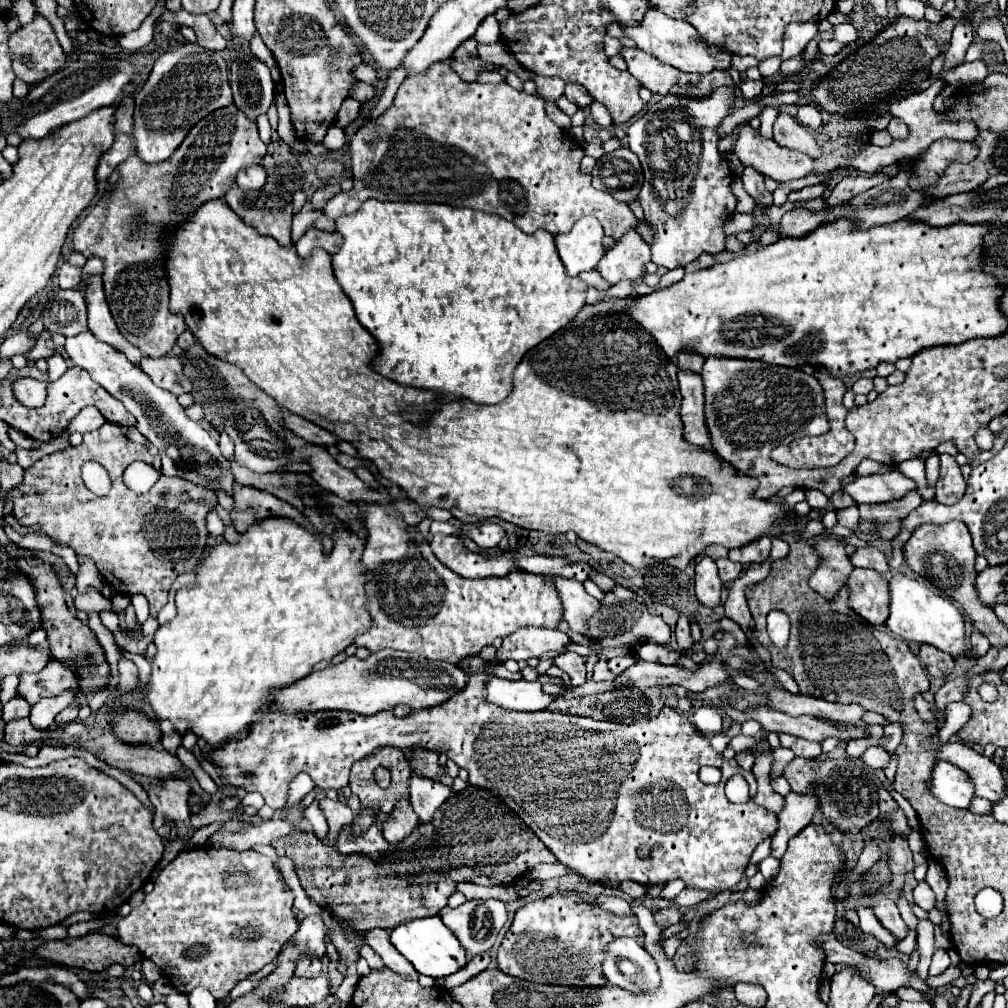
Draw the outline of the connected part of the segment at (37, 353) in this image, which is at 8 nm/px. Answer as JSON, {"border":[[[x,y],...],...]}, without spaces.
{"border":[[[47,332],[45,336],[41,336],[41,338],[37,340],[37,346],[27,354],[27,358],[39,360],[39,358],[49,358],[49,356],[53,356],[53,354],[55,354],[55,348],[49,348],[49,346],[47,346],[49,340],[51,340],[51,334]]]}

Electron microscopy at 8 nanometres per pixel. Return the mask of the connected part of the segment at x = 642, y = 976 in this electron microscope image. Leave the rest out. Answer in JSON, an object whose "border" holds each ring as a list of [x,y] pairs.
{"border":[[[617,938],[609,944],[603,972],[609,984],[633,994],[655,990],[661,984],[653,956],[635,938]]]}

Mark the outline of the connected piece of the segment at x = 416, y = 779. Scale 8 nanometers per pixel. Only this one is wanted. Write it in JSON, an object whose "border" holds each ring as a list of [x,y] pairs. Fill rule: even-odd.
{"border":[[[415,772],[411,774],[409,796],[411,796],[413,810],[421,822],[429,822],[433,818],[433,812],[449,798],[449,794],[451,794],[449,786],[443,786],[441,782],[417,776]]]}

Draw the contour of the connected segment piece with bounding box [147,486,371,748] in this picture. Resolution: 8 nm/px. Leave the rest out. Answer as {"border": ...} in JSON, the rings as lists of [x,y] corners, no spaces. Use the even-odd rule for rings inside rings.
{"border":[[[299,486],[297,492],[299,498],[303,498],[305,510],[303,516],[311,522],[311,530],[301,528],[299,524],[293,524],[293,520],[281,520],[281,518],[273,518],[273,520],[261,520],[261,524],[253,524],[253,528],[249,528],[249,532],[241,534],[239,542],[219,542],[197,566],[197,580],[191,586],[183,586],[177,592],[175,598],[175,606],[177,606],[177,616],[167,622],[161,624],[159,630],[155,632],[155,644],[157,644],[157,656],[151,660],[151,682],[149,682],[149,694],[147,694],[147,702],[151,704],[151,710],[157,718],[165,718],[171,720],[177,730],[183,734],[187,728],[191,728],[199,738],[207,740],[209,746],[221,746],[233,738],[241,738],[247,734],[249,724],[255,720],[255,714],[265,714],[267,708],[267,694],[271,688],[281,688],[291,684],[293,680],[299,680],[303,676],[307,676],[313,666],[321,660],[331,660],[333,656],[337,656],[339,652],[343,652],[349,644],[353,644],[355,636],[367,632],[369,624],[371,624],[371,616],[367,610],[367,600],[365,600],[365,566],[361,564],[361,554],[365,548],[365,540],[359,538],[357,534],[351,532],[351,528],[337,520],[337,518],[323,518],[321,516],[321,500],[317,498],[317,494],[305,486]],[[319,536],[329,536],[333,540],[333,548],[329,558],[325,556],[325,548]]]}

